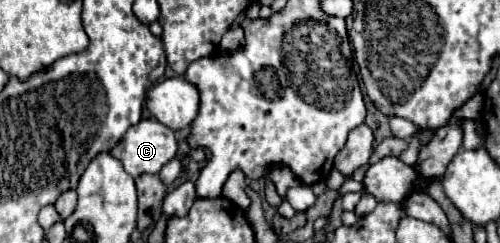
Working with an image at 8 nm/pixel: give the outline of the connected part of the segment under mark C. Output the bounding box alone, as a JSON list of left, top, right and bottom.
[121,118,177,178]

